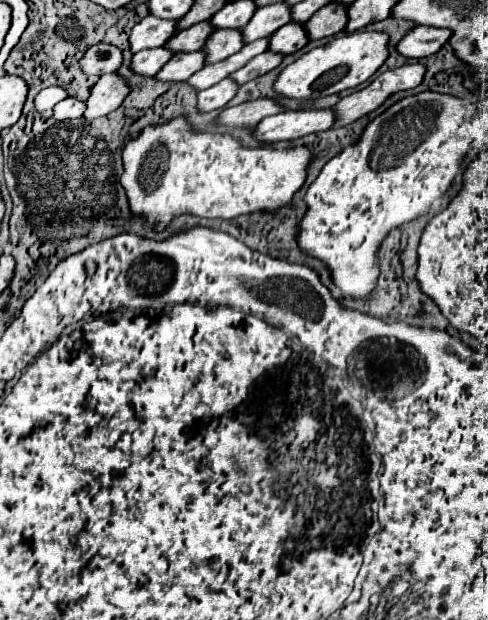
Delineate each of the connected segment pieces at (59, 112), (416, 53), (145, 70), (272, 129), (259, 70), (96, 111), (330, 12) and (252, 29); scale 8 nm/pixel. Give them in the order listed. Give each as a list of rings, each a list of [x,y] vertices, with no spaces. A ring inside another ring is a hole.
[[[67,97],[63,99],[61,103],[55,105],[53,109],[53,119],[55,121],[67,121],[67,119],[75,119],[75,117],[81,117],[85,111],[85,103],[79,101],[79,99],[73,99],[73,97]]]
[[[413,27],[409,29],[399,43],[395,45],[395,51],[403,57],[427,57],[433,55],[435,51],[439,51],[447,39],[451,37],[449,29],[435,29],[435,27]]]
[[[157,47],[157,49],[145,49],[141,53],[135,53],[131,63],[129,63],[129,69],[137,75],[143,75],[143,77],[151,77],[153,73],[157,73],[157,69],[161,69],[161,65],[165,65],[165,61],[169,61],[173,53],[163,49],[163,47]]]
[[[331,109],[321,111],[283,111],[271,117],[265,117],[255,129],[253,139],[259,143],[281,143],[293,141],[311,133],[327,131],[335,121]]]
[[[265,51],[265,53],[257,55],[257,57],[253,57],[247,65],[243,65],[241,69],[237,69],[235,73],[231,73],[227,77],[233,79],[237,85],[243,85],[243,83],[247,83],[247,81],[251,81],[251,79],[255,79],[255,77],[271,71],[273,67],[277,67],[281,63],[281,59],[283,59],[283,55]]]
[[[115,73],[103,75],[97,81],[97,85],[91,89],[91,97],[87,101],[87,111],[85,111],[83,119],[103,117],[103,115],[115,111],[127,93],[129,93],[129,87],[125,85],[125,81],[121,77],[117,77]]]
[[[329,3],[325,7],[321,7],[317,13],[313,13],[313,17],[303,25],[305,33],[311,41],[315,39],[323,39],[323,37],[331,37],[335,33],[341,33],[345,29],[345,5],[337,5],[337,3]]]
[[[275,3],[267,7],[259,7],[251,21],[241,29],[243,43],[251,43],[255,39],[269,37],[269,33],[275,33],[281,25],[289,23],[291,7],[285,3]]]

